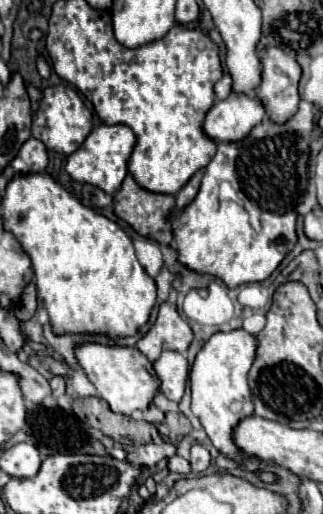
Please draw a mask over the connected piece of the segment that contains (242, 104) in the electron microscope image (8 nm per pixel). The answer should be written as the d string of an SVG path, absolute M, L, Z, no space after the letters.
M231 92L229 98L215 102L203 120L205 136L215 142L243 140L255 124L265 118L265 108L257 98Z

